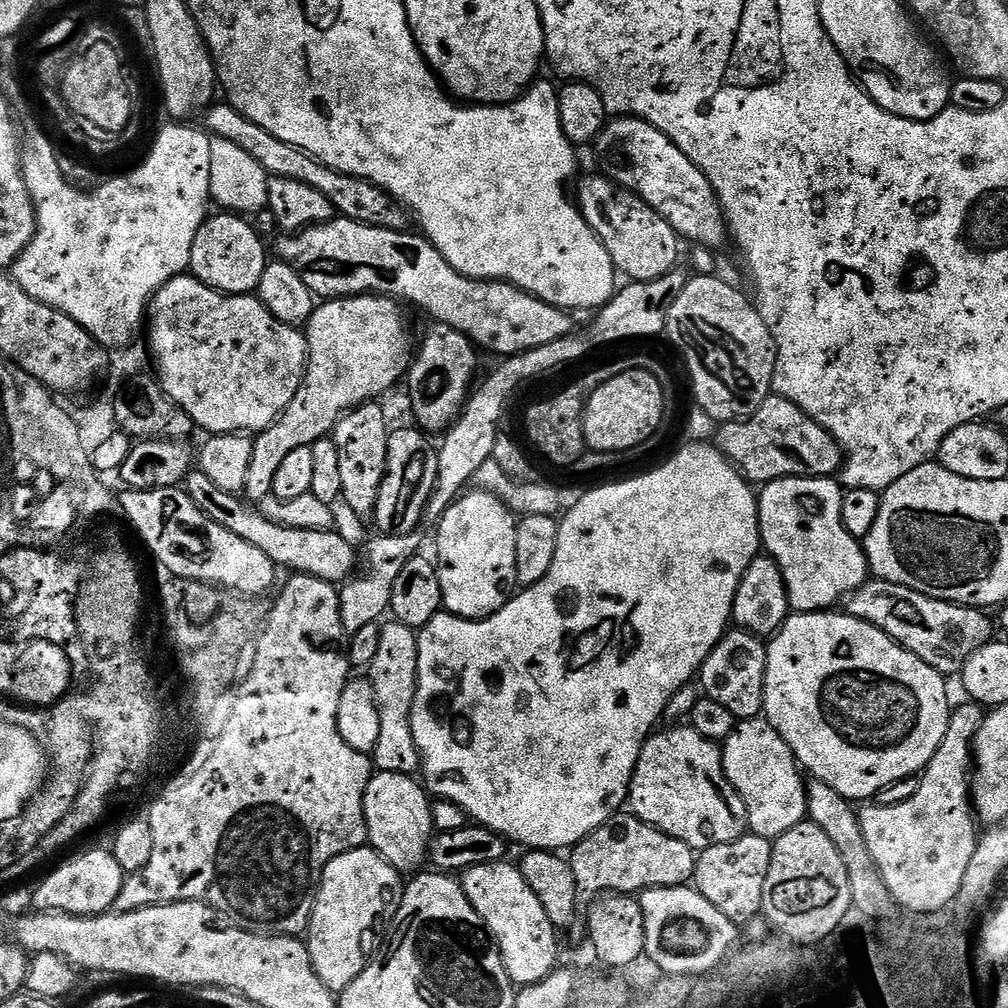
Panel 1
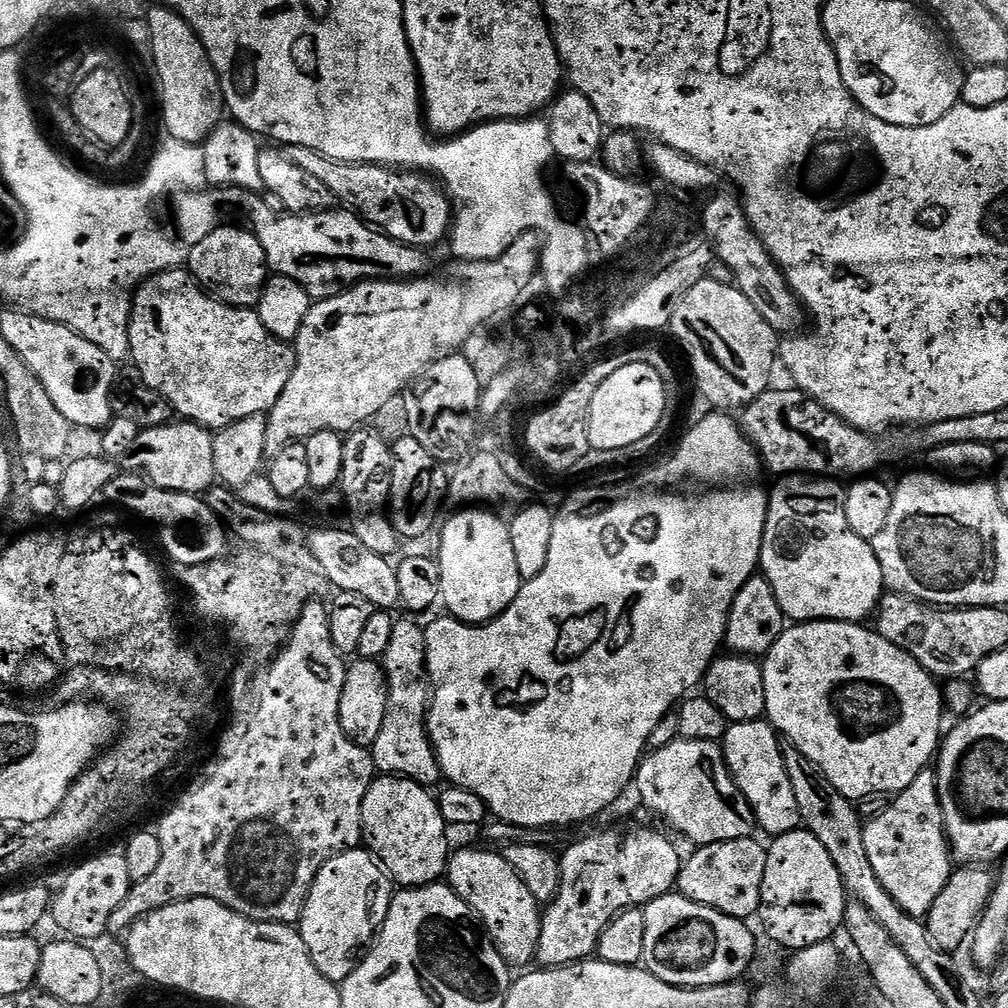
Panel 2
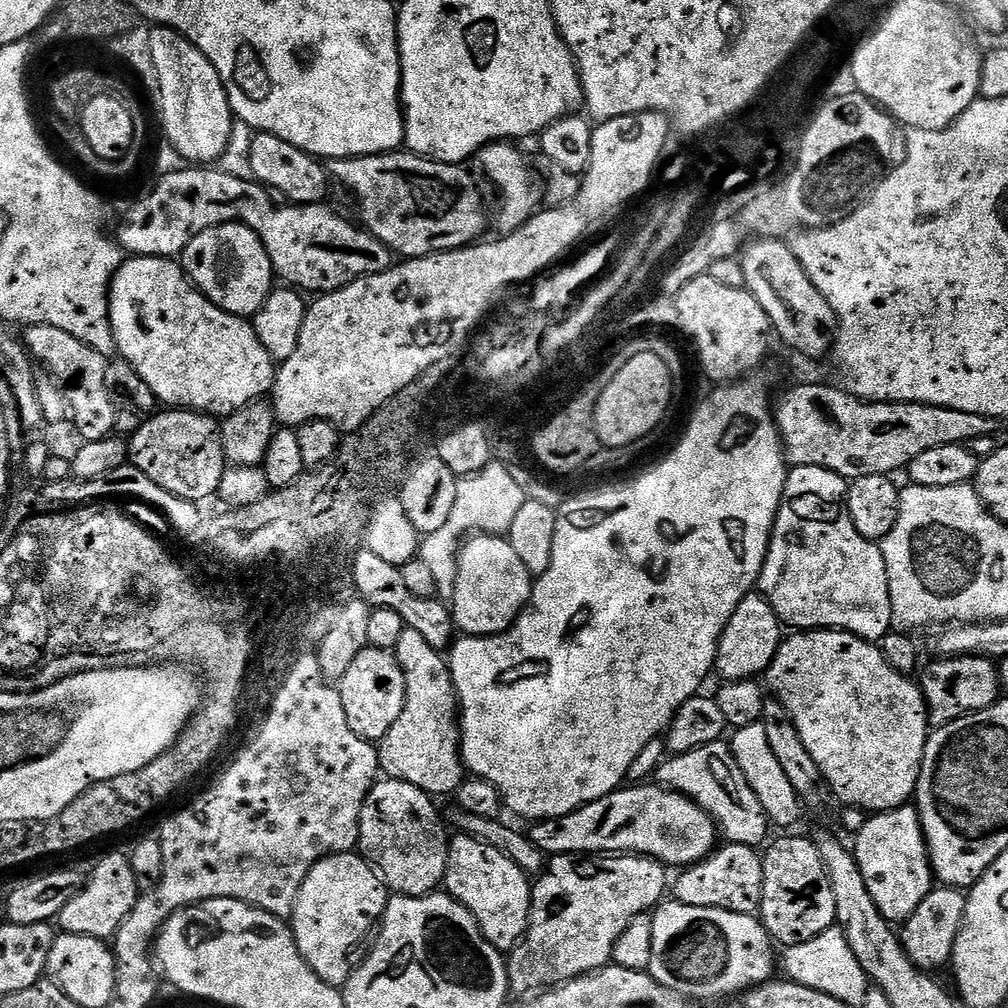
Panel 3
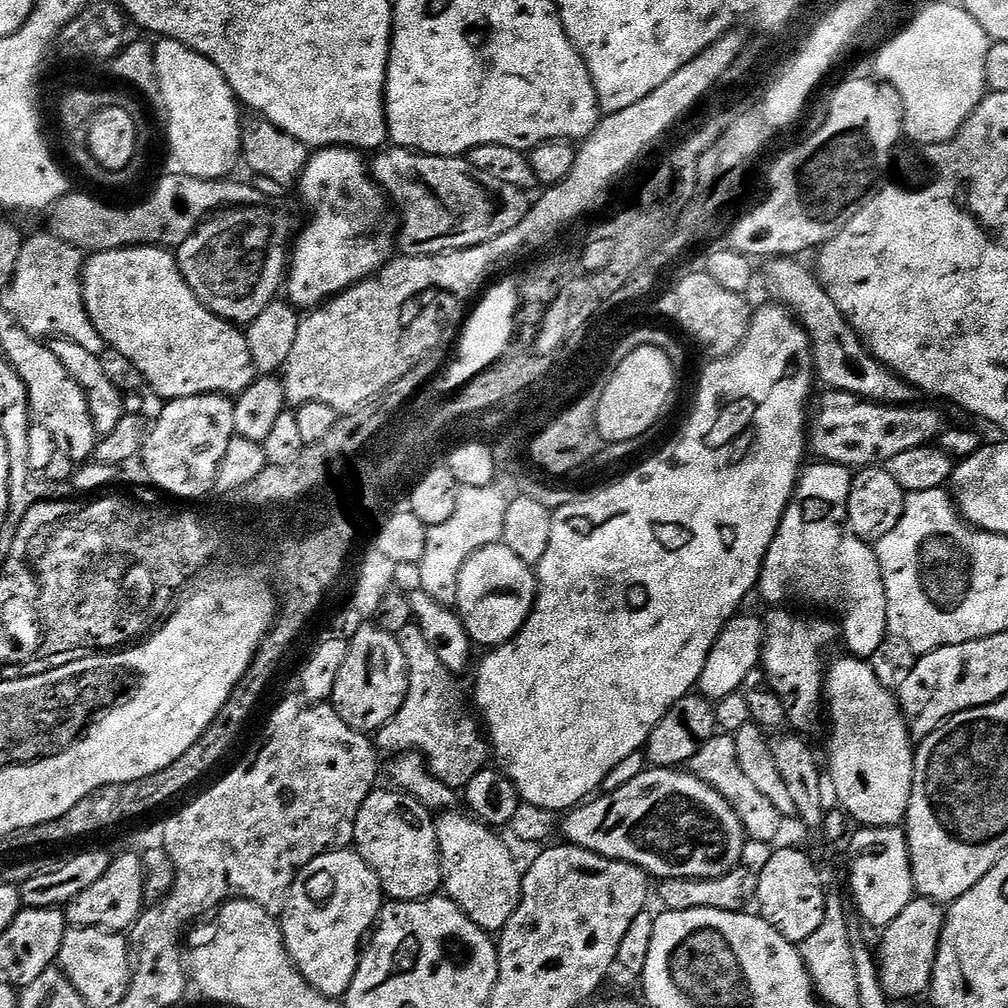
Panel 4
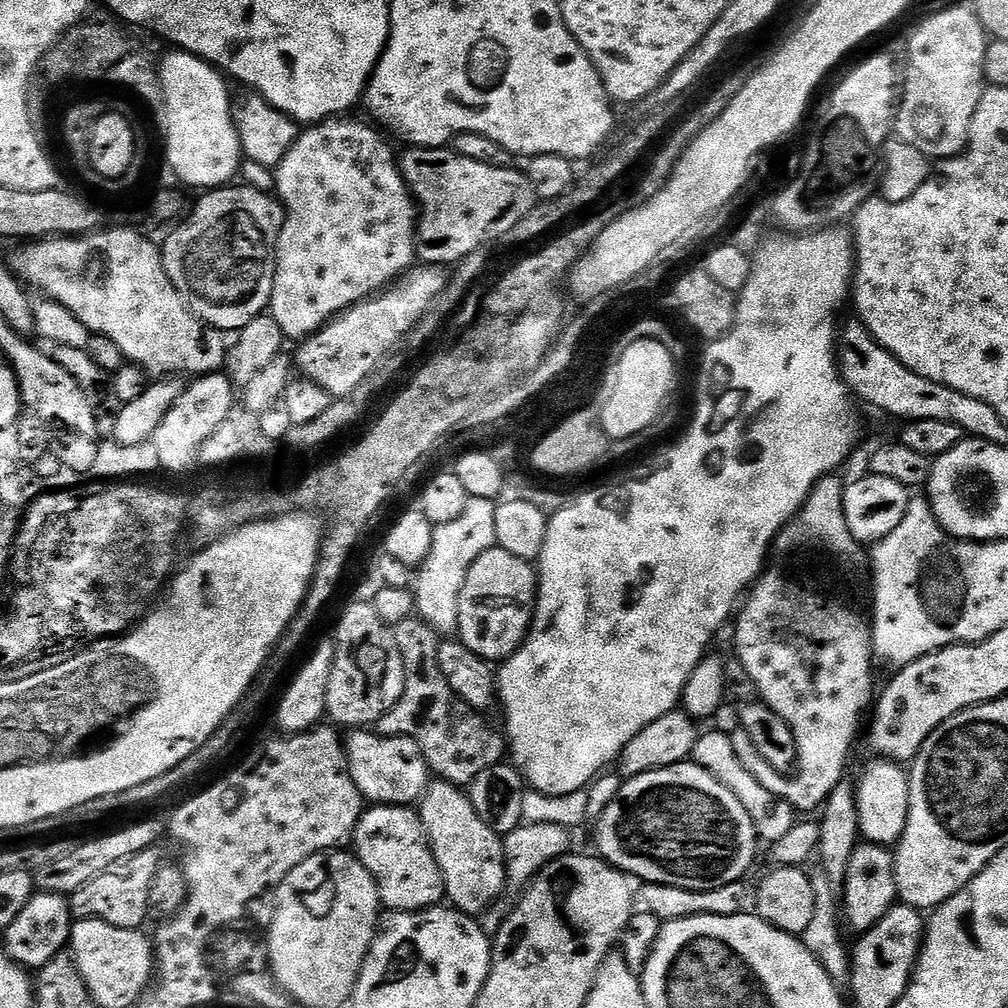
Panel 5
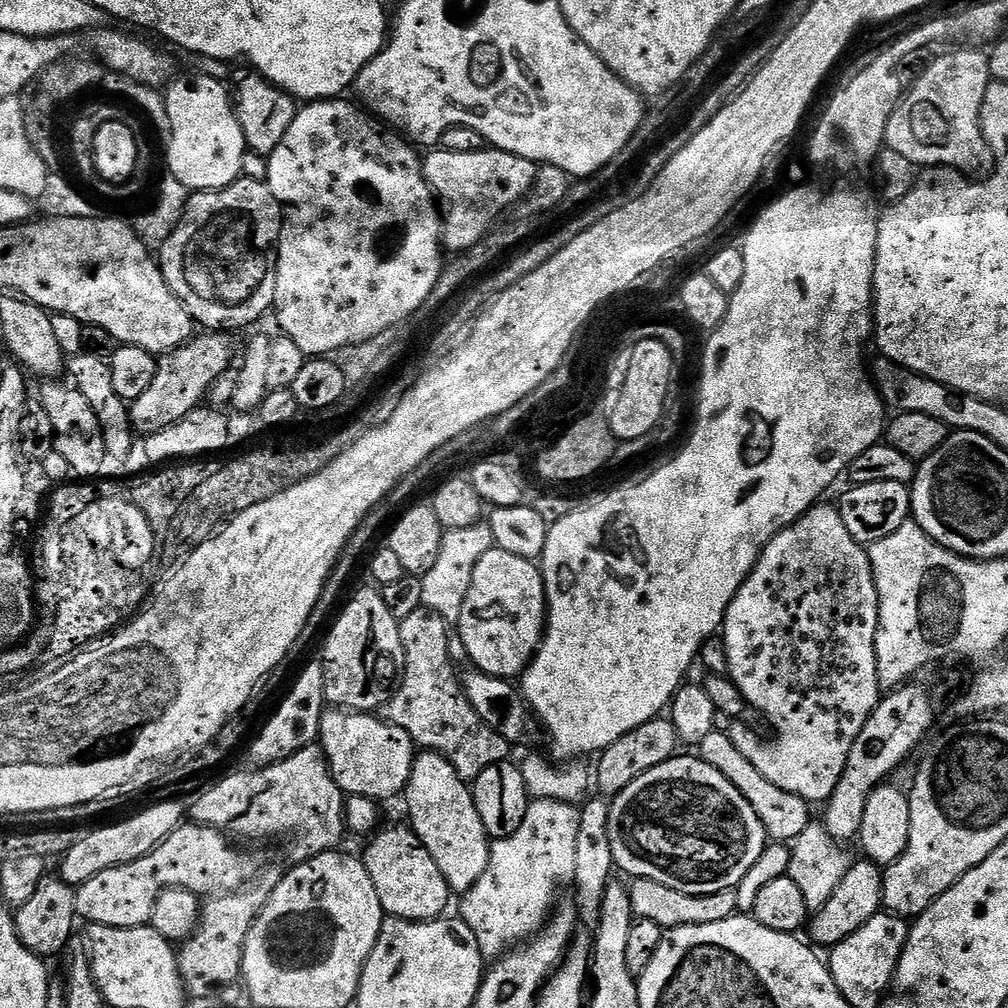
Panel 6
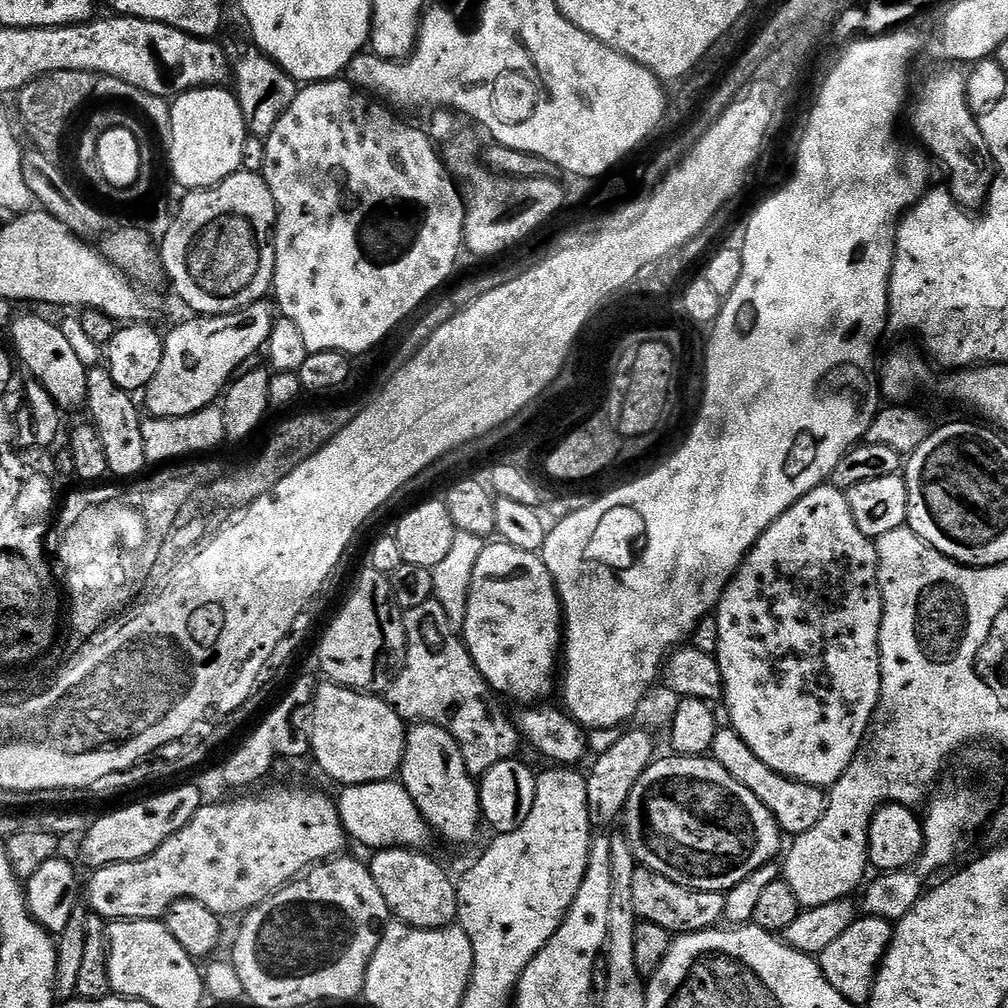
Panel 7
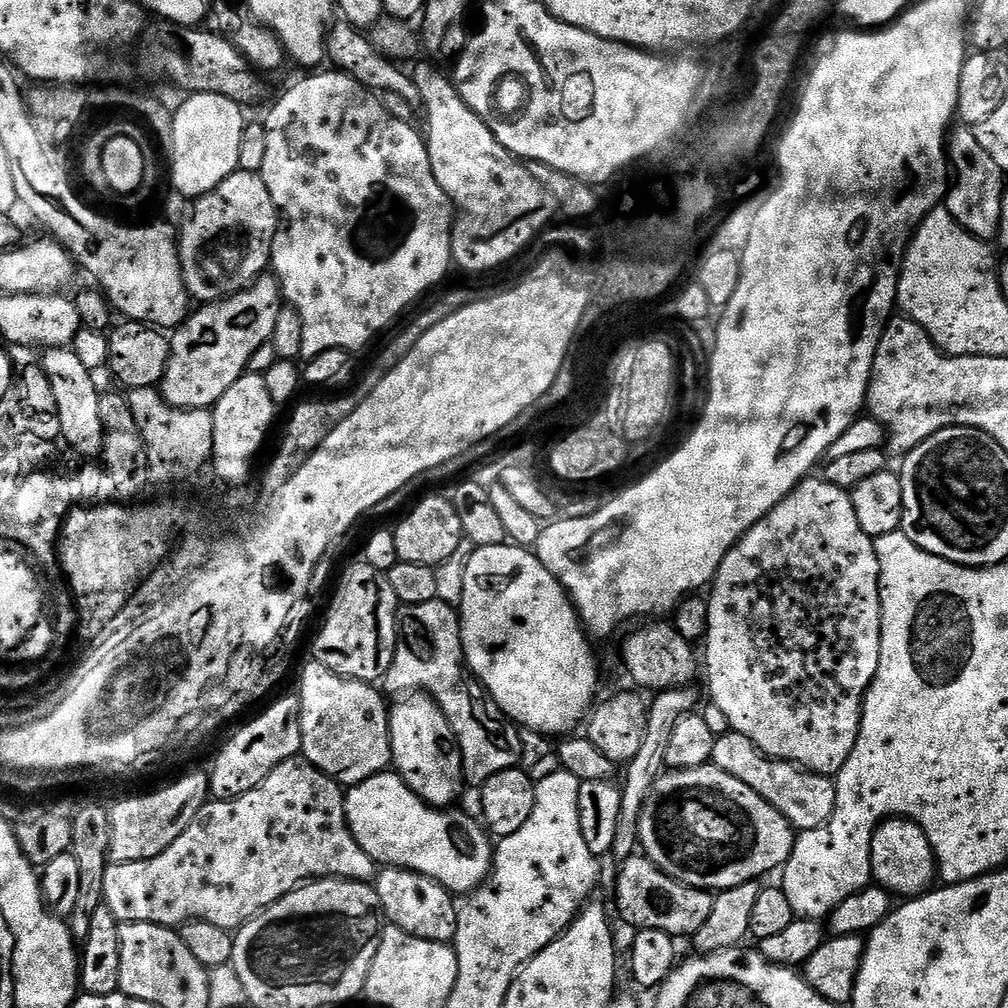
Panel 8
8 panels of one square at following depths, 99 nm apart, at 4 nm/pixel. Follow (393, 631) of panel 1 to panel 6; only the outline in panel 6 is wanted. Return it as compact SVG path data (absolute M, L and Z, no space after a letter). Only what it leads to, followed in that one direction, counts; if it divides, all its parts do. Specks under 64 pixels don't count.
M423 606L414 610L410 618L400 621L404 675L386 705L386 716L410 734L413 744L443 754L465 782L474 782L482 770L509 759L510 741L480 720L464 693L458 671L452 665L448 632L450 625L437 612Z

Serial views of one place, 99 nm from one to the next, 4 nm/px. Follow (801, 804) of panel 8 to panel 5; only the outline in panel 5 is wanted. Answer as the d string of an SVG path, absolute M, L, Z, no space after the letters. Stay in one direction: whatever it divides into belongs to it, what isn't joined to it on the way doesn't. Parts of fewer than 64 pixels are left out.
M708 730L708 733L697 735L696 745L692 751L691 763L702 766L710 774L714 774L714 778L718 778L718 782L722 782L730 794L734 794L734 798L738 798L738 802L742 802L742 806L746 810L746 814L750 814L750 818L756 827L757 837L765 845L772 845L780 838L785 837L787 833L798 821L798 813L792 807L791 802L784 799L783 796L776 795L771 787L768 788L740 761L740 756L736 753L736 748L732 745L733 737L726 733L720 733L715 730Z

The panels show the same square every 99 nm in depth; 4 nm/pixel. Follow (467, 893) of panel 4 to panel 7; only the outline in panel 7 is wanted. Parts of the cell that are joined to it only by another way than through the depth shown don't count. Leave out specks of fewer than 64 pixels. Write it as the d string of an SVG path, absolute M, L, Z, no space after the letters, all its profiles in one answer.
M416 722L407 729L404 738L404 757L398 773L399 783L410 794L414 806L418 808L425 823L448 844L468 844L476 836L476 823L481 823L480 794L478 784L469 776L460 749L452 735L436 724Z

